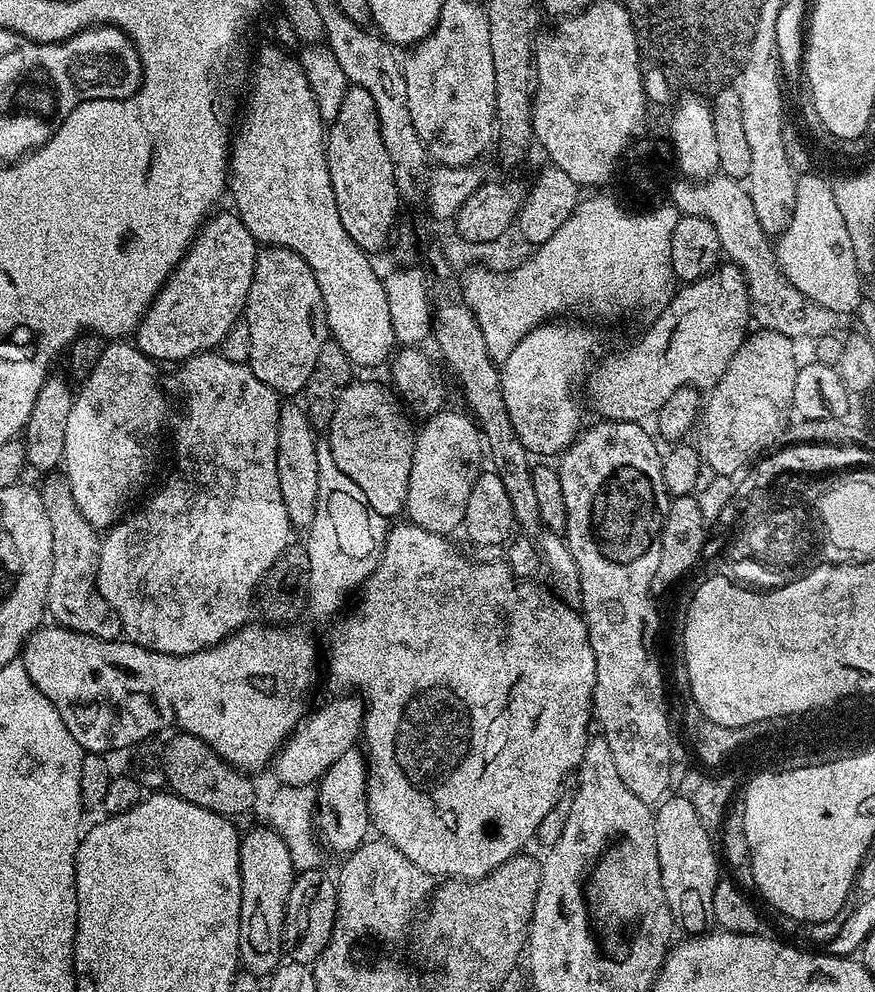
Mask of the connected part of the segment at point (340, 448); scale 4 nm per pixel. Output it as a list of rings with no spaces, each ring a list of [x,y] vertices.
[[[354,380],[340,394],[328,427],[326,443],[331,446],[334,462],[362,490],[368,507],[387,520],[405,509],[415,444],[415,431],[409,421],[387,385]]]

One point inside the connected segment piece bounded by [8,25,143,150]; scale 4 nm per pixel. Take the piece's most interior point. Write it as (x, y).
(101, 63)

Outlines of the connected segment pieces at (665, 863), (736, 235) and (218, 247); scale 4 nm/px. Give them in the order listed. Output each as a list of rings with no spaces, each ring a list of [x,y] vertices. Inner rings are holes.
[[[679,794],[669,795],[660,801],[655,809],[656,845],[658,846],[658,870],[662,874],[662,890],[666,894],[668,908],[673,917],[685,928],[688,934],[703,934],[713,927],[712,911],[714,910],[714,886],[722,879],[722,860],[714,843],[713,833],[702,826],[694,806],[686,802]]]
[[[723,174],[711,176],[707,182],[680,178],[672,188],[670,203],[680,211],[681,216],[706,218],[710,226],[718,230],[721,253],[740,267],[744,279],[748,281],[750,316],[757,329],[786,334],[786,338],[793,342],[815,342],[819,336],[833,335],[839,329],[836,327],[842,320],[841,313],[818,306],[818,302],[803,296],[786,278],[776,260],[773,241],[769,233],[762,230],[758,214],[754,214],[754,202],[750,202],[750,194],[741,181],[731,180]]]
[[[235,211],[219,212],[209,215],[205,220],[188,247],[188,253],[180,259],[179,266],[162,286],[135,330],[134,343],[137,350],[152,360],[183,362],[197,356],[199,352],[219,349],[222,338],[230,334],[230,326],[234,326],[234,322],[243,317],[246,298],[250,294],[250,282],[254,278],[258,245]]]

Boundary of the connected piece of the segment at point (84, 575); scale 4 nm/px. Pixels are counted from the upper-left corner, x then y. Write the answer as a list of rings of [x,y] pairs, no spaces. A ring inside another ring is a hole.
[[[63,471],[47,473],[44,484],[39,485],[40,497],[50,518],[50,530],[54,530],[54,570],[50,570],[47,615],[52,616],[61,628],[69,628],[82,634],[90,634],[103,640],[121,639],[122,629],[118,614],[102,598],[96,585],[98,558],[100,557],[101,533],[78,510],[70,482]]]

